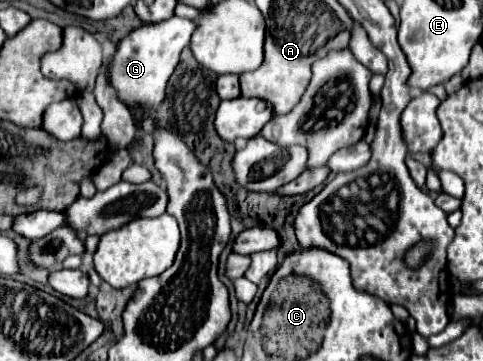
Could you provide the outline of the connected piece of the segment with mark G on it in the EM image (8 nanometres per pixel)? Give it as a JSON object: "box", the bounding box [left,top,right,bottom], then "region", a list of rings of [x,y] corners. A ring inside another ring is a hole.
{"box":[108,17,194,111],"region":[[[172,17],[156,25],[144,25],[132,31],[126,39],[122,39],[116,49],[116,55],[108,59],[108,77],[112,85],[118,89],[120,99],[124,103],[130,103],[130,99],[140,99],[138,103],[150,103],[150,107],[154,107],[156,111],[164,99],[166,83],[178,65],[180,51],[190,43],[194,29],[194,21]]]}

